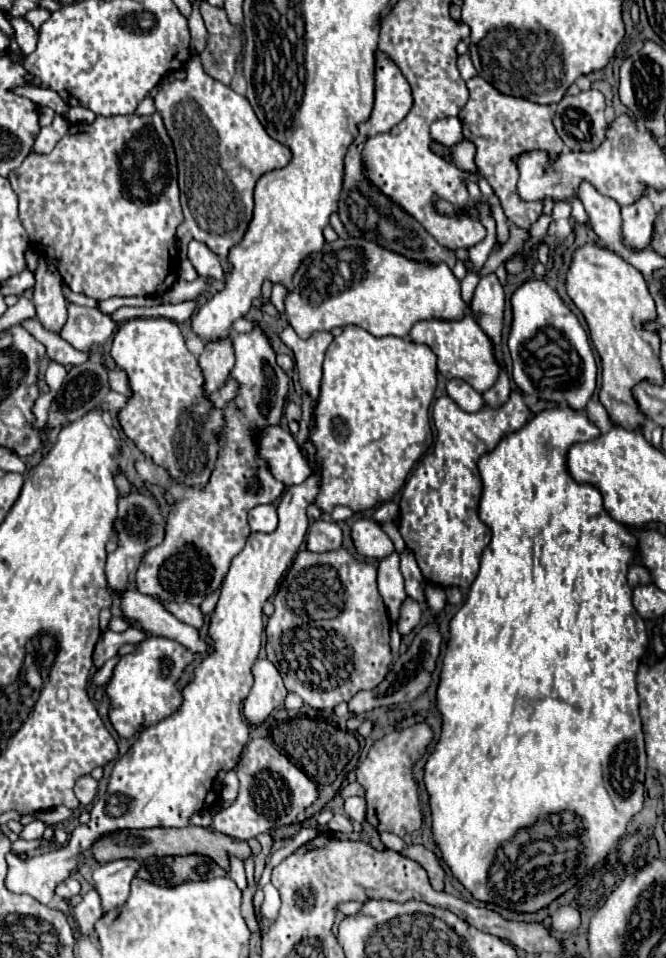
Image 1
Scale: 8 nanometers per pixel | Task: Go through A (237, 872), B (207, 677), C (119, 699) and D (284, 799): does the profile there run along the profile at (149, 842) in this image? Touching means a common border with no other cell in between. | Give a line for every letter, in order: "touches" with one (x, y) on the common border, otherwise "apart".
A: touches (233, 856)
B: touches (138, 828)
C: apart
D: touches (228, 834)

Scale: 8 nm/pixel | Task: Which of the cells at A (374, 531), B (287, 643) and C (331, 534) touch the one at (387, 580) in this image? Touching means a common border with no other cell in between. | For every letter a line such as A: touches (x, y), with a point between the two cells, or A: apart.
A: touches (387, 555)
B: touches (381, 596)
C: apart

